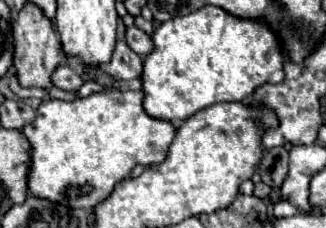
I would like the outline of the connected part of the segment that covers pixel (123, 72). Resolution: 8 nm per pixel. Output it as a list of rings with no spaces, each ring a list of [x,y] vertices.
[[[118,41],[112,61],[106,65],[100,65],[106,73],[110,73],[114,79],[138,79],[142,73],[142,57],[136,55],[124,41]]]

